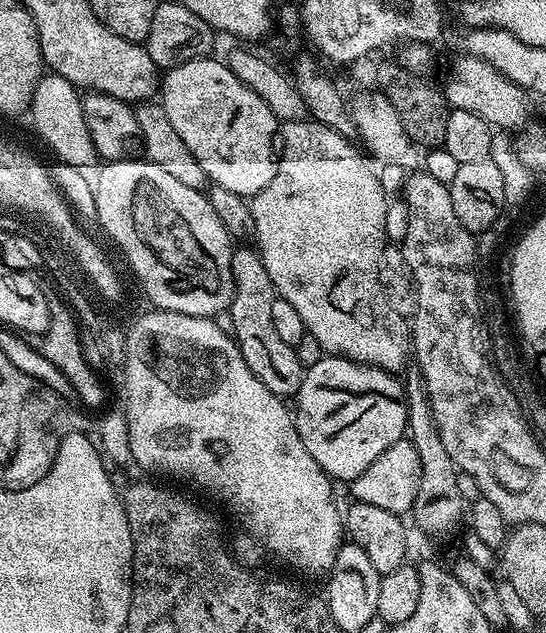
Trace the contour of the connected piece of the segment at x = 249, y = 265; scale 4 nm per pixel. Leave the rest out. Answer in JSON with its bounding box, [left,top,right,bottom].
[227,247,306,399]

